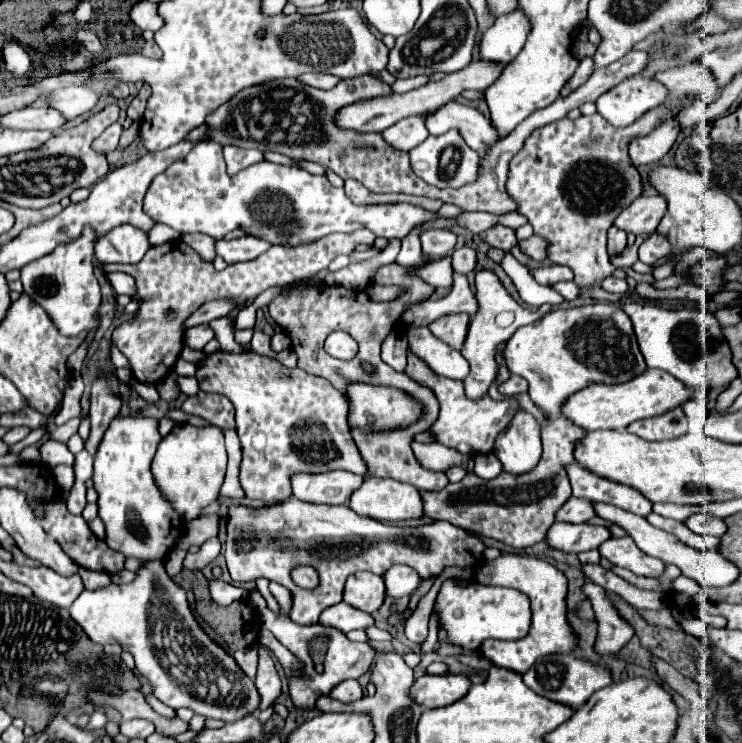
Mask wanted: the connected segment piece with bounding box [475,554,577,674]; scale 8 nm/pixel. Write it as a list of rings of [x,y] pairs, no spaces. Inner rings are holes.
[[[503,554],[497,560],[481,562],[475,570],[475,578],[481,584],[489,586],[507,586],[515,588],[529,596],[531,600],[531,628],[529,634],[521,640],[513,642],[501,642],[501,640],[485,640],[485,644],[479,646],[479,654],[489,660],[491,664],[499,668],[513,670],[517,674],[523,674],[531,668],[531,664],[545,654],[553,652],[573,652],[577,638],[571,632],[571,626],[567,624],[567,610],[565,610],[565,596],[567,596],[567,578],[565,574],[555,568],[553,564],[537,558],[537,556],[521,556],[521,554]]]

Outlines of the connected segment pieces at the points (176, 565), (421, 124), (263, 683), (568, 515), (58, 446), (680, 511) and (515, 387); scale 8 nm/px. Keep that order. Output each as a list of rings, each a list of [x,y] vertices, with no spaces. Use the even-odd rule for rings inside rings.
[[[179,548],[171,550],[171,554],[169,554],[167,562],[165,562],[165,570],[167,570],[169,576],[175,576],[175,574],[183,568],[183,558],[185,558],[185,554],[187,554],[187,552],[183,552],[183,550],[179,550]]]
[[[417,114],[417,116],[409,116],[409,118],[399,120],[391,128],[387,128],[383,132],[383,136],[397,150],[407,152],[407,150],[415,148],[417,144],[421,144],[429,136],[429,130],[425,126],[425,114]]]
[[[259,646],[259,666],[257,666],[257,676],[255,676],[255,686],[261,696],[259,710],[269,708],[273,700],[281,694],[281,680],[277,676],[273,658],[265,646]]]
[[[569,498],[559,510],[557,510],[557,520],[559,522],[571,522],[571,524],[581,524],[589,522],[595,516],[593,502],[587,498]]]
[[[48,441],[39,449],[41,459],[45,465],[54,468],[58,464],[73,466],[75,457],[65,443]]]
[[[657,502],[653,504],[653,512],[665,518],[673,518],[679,522],[685,522],[691,514],[703,512],[703,506],[679,506],[679,504],[667,504],[667,502]]]
[[[511,376],[507,382],[503,382],[499,386],[499,392],[505,394],[505,396],[515,396],[515,394],[527,392],[527,380],[521,378],[521,376]]]

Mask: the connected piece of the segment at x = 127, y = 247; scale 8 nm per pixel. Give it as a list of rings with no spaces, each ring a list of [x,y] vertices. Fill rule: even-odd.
[[[125,224],[99,238],[95,244],[95,258],[101,264],[137,264],[149,248],[147,234]]]

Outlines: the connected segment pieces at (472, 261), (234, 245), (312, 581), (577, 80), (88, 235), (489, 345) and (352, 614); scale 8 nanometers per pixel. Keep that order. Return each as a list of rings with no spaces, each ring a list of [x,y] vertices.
[[[463,246],[453,250],[453,270],[461,274],[469,274],[477,268],[477,252],[471,246]]]
[[[243,236],[237,240],[217,240],[217,254],[227,262],[227,264],[237,264],[237,262],[249,262],[255,260],[257,256],[265,254],[273,244],[255,236]]]
[[[295,566],[291,572],[293,572],[291,576],[297,582],[297,586],[301,586],[301,588],[317,588],[319,576],[309,566]]]
[[[591,56],[580,61],[577,70],[572,78],[567,82],[567,85],[561,89],[560,96],[568,96],[571,92],[576,90],[579,86],[583,85],[593,72],[594,62]]]
[[[85,228],[83,236],[79,236],[79,240],[73,244],[57,246],[51,254],[27,264],[21,270],[23,292],[29,294],[39,306],[43,306],[61,336],[79,336],[83,332],[89,334],[99,328],[101,290],[93,274],[93,240],[95,232]]]
[[[481,270],[477,272],[477,302],[479,302],[479,312],[471,318],[471,326],[469,326],[469,334],[465,340],[465,348],[463,348],[463,356],[469,360],[471,364],[471,374],[463,380],[465,382],[465,394],[469,398],[481,398],[487,394],[487,388],[493,384],[495,376],[497,376],[497,362],[493,362],[493,348],[497,348],[497,344],[509,340],[513,336],[513,332],[521,326],[533,324],[541,314],[539,312],[531,312],[525,310],[521,304],[517,304],[501,286],[499,278],[493,272]]]
[[[339,602],[331,608],[327,608],[321,614],[321,624],[329,624],[339,628],[341,632],[351,632],[351,630],[365,630],[375,624],[375,618],[371,614],[365,614],[345,602]]]

